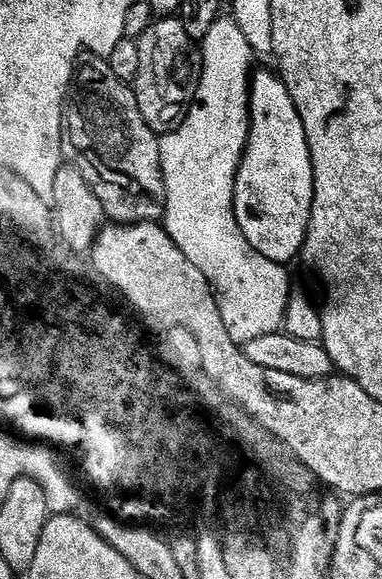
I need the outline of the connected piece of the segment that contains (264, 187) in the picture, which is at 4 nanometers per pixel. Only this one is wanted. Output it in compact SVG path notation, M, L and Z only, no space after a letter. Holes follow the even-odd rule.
M256 70L251 76L251 132L247 138L247 147L243 150L241 170L242 174L238 179L237 212L242 231L246 231L249 243L254 249L261 249L261 255L269 261L282 265L290 265L294 259L296 262L300 258L309 229L315 178L309 141L305 137L305 125L297 113L297 105L293 105L293 97L289 97L289 89L274 70ZM279 175L295 175L295 209L305 209L297 211L295 241L271 241L271 233L277 231L277 223L271 225L267 215L271 215L271 209L277 209L277 205L283 203L277 203L277 195L271 195L269 191L277 185Z

